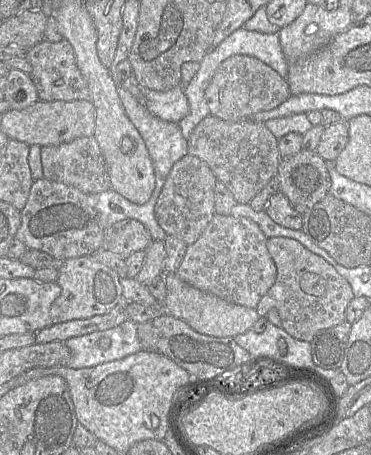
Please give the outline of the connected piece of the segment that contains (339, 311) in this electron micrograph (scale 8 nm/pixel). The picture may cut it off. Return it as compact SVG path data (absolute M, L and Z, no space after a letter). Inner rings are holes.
M268 238L266 246L276 265L277 276L273 286L255 308L260 317L266 316L269 310L276 309L281 319L281 327L293 338L307 342L310 342L319 331L336 326L345 320L346 309L354 294L349 282L330 263L290 238Z

